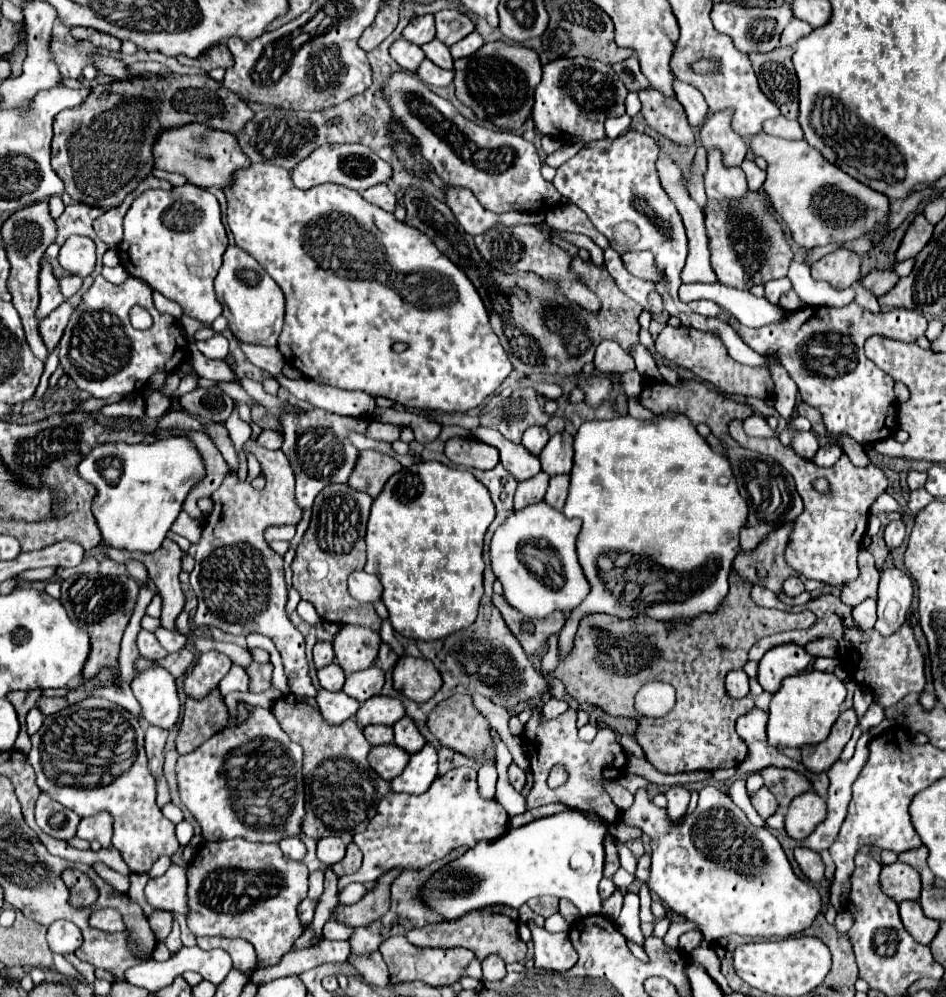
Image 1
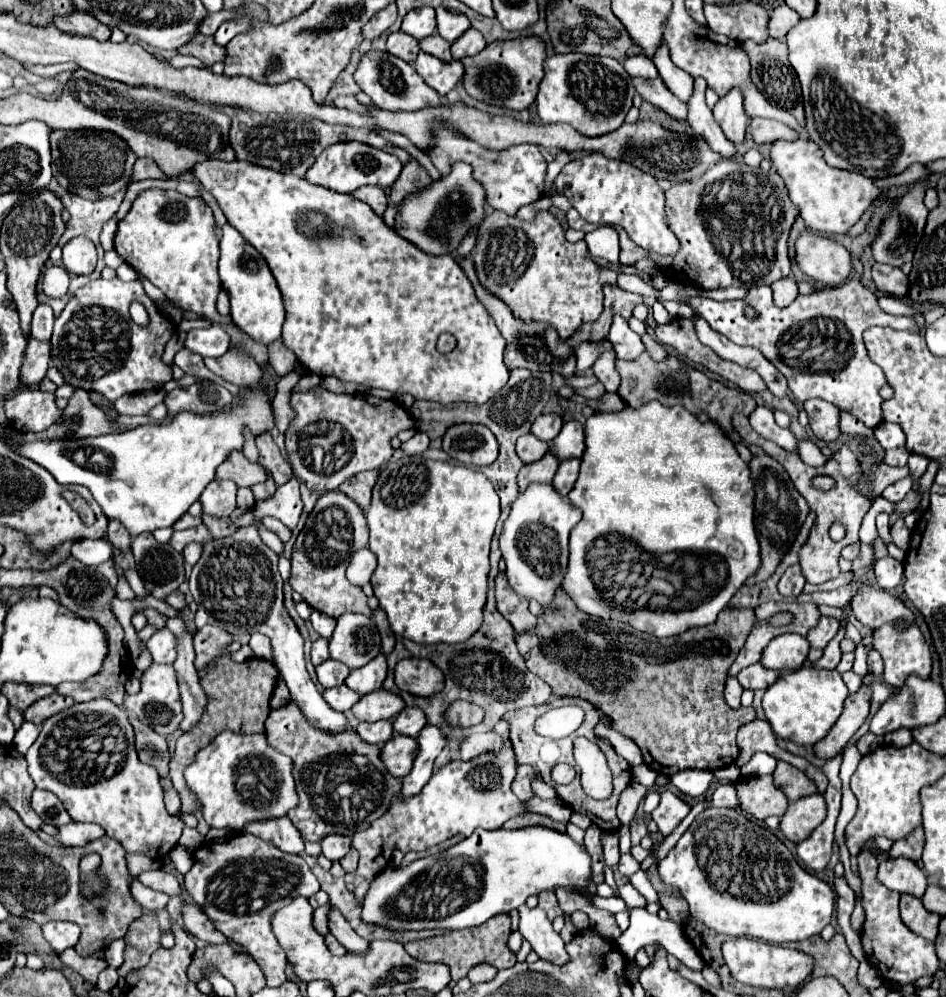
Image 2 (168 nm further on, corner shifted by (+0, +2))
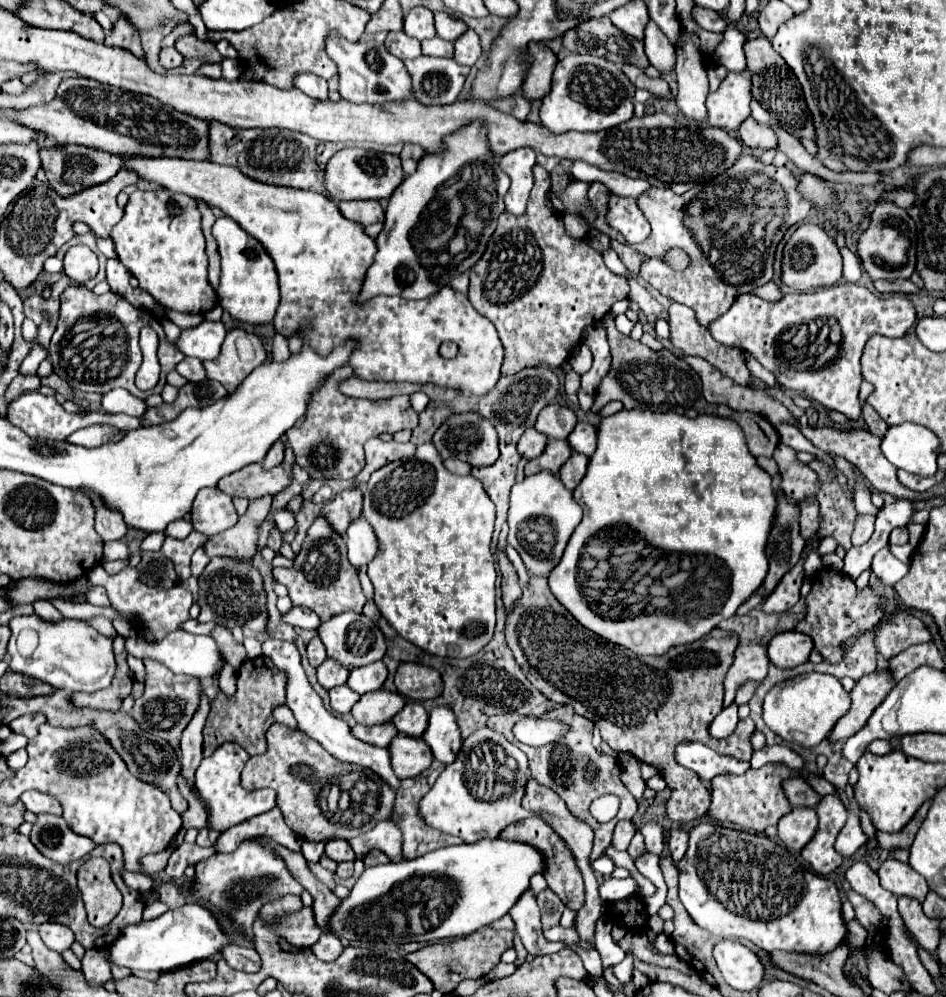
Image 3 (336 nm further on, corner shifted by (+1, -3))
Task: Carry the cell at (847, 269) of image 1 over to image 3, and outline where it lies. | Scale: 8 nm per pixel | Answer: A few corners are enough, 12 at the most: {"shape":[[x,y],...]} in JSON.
{"shape":[[800,224],[784,246],[782,284],[808,292],[842,278],[836,242]]}

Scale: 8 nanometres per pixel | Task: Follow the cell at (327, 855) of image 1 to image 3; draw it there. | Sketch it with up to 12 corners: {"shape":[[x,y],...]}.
{"shape":[[346,840],[326,842],[328,858],[336,862],[354,860]]}

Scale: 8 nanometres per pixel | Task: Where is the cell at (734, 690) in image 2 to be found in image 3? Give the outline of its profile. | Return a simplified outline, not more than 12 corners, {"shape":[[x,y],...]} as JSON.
{"shape":[[738,706],[724,708],[708,732],[728,738],[738,724]]}

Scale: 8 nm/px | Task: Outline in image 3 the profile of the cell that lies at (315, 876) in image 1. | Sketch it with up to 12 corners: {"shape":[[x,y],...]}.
{"shape":[[302,842],[308,862],[318,862],[324,854],[324,842]]}

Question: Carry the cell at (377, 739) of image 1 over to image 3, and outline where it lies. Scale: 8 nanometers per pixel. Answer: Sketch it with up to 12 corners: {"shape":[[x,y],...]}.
{"shape":[[392,722],[356,724],[352,734],[374,746],[390,746],[398,734]]}

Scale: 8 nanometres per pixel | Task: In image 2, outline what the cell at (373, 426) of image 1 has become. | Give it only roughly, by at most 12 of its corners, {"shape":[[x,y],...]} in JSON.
{"shape":[[531,433],[517,439],[517,457],[535,463],[549,451],[549,443]]}

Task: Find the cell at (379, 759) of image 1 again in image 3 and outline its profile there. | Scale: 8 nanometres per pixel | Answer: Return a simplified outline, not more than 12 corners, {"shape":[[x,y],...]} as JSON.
{"shape":[[398,734],[388,746],[394,774],[414,778],[432,764],[422,738]]}

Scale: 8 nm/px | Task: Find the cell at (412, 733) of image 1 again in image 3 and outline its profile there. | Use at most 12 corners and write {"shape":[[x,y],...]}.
{"shape":[[408,702],[394,718],[400,734],[420,738],[428,712]]}

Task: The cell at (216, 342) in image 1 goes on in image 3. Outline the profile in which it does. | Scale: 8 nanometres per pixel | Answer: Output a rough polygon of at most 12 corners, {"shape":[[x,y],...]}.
{"shape":[[204,320],[182,330],[176,348],[184,356],[214,360],[226,328]]}

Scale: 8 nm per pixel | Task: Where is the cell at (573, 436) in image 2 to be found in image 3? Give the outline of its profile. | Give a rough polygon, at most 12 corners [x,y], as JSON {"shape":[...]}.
{"shape":[[578,422],[568,442],[590,456],[596,450],[596,426]]}

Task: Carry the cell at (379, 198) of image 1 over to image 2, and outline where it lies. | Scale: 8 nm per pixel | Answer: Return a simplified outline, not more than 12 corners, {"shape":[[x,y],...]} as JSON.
{"shape":[[359,187],[353,197],[371,205],[377,215],[387,209],[383,187]]}

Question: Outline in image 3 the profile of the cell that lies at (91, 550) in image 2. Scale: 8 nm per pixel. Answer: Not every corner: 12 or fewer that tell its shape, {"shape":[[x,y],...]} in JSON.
{"shape":[[106,542],[104,558],[108,560],[128,560],[126,542]]}

